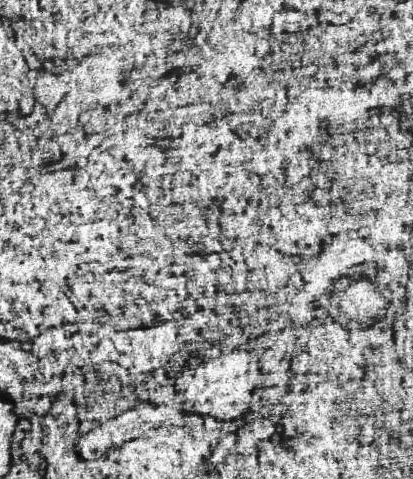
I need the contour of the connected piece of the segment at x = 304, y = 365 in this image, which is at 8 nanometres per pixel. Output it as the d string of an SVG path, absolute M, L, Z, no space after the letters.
M299 350L291 362L289 362L289 370L293 374L307 374L307 372L313 372L313 366L311 366L311 358L305 350Z

